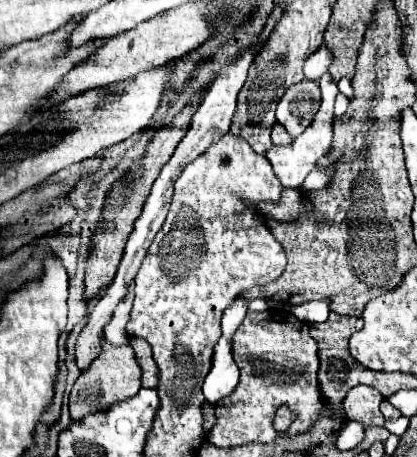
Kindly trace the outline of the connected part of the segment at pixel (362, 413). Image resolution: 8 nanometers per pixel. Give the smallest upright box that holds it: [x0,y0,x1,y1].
[344,386,386,426]

